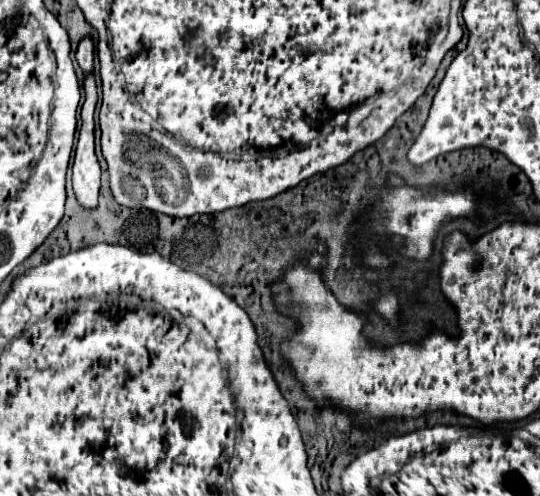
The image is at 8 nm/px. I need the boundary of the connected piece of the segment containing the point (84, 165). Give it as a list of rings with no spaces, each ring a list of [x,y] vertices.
[[[88,73],[84,77],[84,95],[86,101],[82,105],[82,127],[74,155],[72,167],[72,185],[80,205],[94,209],[98,205],[98,189],[100,189],[100,165],[94,153],[94,109],[96,109],[96,83],[94,75]]]

